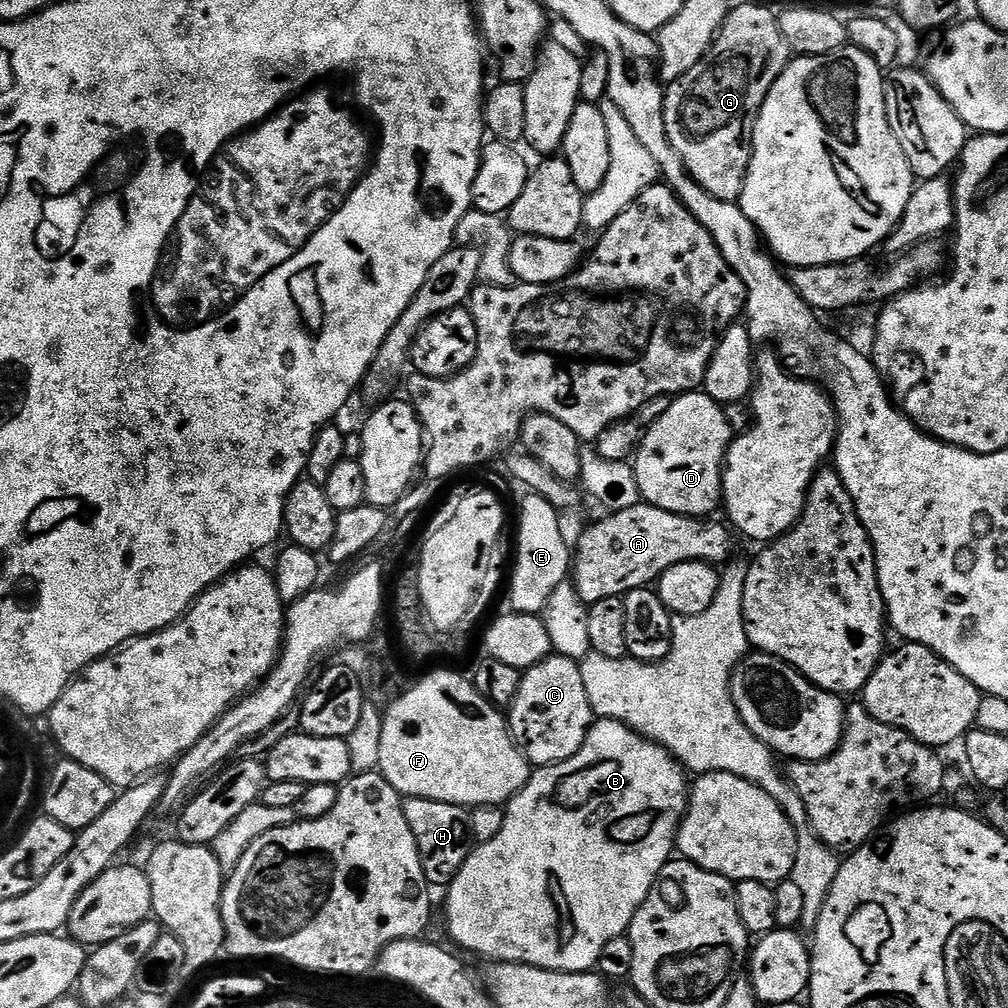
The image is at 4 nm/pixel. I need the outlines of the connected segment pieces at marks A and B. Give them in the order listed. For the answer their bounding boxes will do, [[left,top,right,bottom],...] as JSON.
[[570,502,733,606],[442,719,690,972]]

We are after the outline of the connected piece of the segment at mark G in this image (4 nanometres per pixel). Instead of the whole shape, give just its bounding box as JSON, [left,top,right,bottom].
[664,4,793,201]

